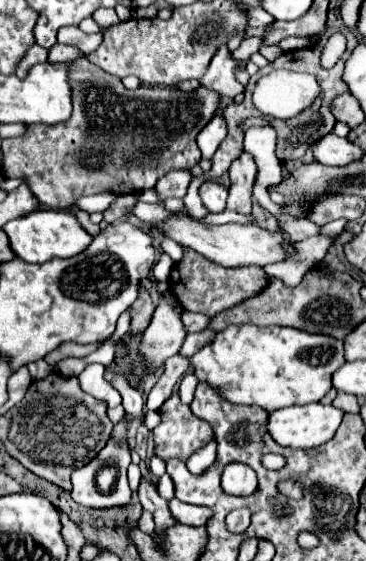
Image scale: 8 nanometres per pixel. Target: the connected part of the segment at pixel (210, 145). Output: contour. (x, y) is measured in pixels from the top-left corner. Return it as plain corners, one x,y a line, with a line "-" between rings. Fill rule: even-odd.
217,114
197,136
197,144
203,152
203,158
211,158
215,154
215,150
223,142
225,134
227,134
227,122
223,116

